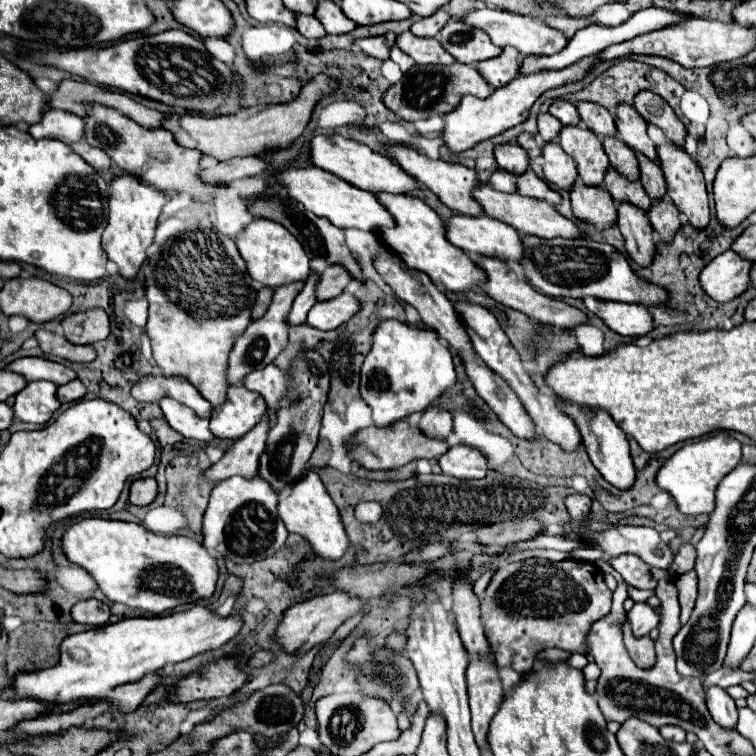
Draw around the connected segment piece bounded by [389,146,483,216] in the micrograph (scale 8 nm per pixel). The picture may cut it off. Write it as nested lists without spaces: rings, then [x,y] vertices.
[[[391,146],[389,148],[389,158],[395,160],[407,174],[411,174],[415,180],[419,180],[419,184],[423,184],[425,188],[429,188],[431,192],[435,192],[439,196],[439,200],[451,208],[455,214],[463,214],[463,216],[477,216],[477,214],[483,214],[481,212],[481,206],[477,206],[477,202],[473,202],[473,188],[477,188],[479,178],[477,178],[477,172],[463,166],[463,164],[457,164],[457,162],[445,162],[445,160],[431,160],[419,152],[415,152],[413,148],[407,148],[407,146]]]

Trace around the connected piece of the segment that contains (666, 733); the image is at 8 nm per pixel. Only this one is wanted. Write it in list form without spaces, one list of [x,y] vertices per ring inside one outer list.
[[[663,726],[659,728],[661,736],[665,740],[671,740],[671,742],[685,742],[685,730],[683,728],[677,728],[677,726]]]

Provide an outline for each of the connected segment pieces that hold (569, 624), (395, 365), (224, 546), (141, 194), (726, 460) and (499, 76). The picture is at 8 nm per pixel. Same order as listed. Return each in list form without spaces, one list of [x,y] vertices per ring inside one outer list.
[[[527,558],[509,562],[495,572],[481,600],[481,622],[497,666],[511,666],[523,674],[533,668],[533,658],[539,650],[561,648],[583,654],[589,626],[609,610],[611,590],[595,564],[583,560],[551,562],[545,558]]]
[[[383,320],[373,334],[373,348],[363,362],[359,390],[373,410],[375,426],[389,426],[407,414],[423,412],[455,382],[453,356],[435,330],[409,326],[399,320]]]
[[[241,476],[227,478],[215,484],[209,506],[203,516],[203,546],[217,558],[225,558],[233,564],[251,564],[273,556],[287,540],[287,528],[277,516],[277,494],[273,488],[259,480],[245,480]]]
[[[125,174],[121,178],[115,178],[111,182],[109,190],[109,224],[103,232],[103,248],[105,254],[111,262],[117,264],[119,274],[125,280],[133,280],[141,268],[141,264],[147,258],[147,248],[151,246],[155,238],[155,228],[157,228],[157,218],[161,214],[161,208],[165,202],[171,198],[171,194],[159,192],[137,178]]]
[[[713,432],[675,452],[657,474],[657,484],[669,492],[683,514],[711,514],[717,484],[741,462],[741,442],[727,432]]]
[[[503,48],[501,56],[493,60],[477,62],[473,66],[487,80],[487,84],[491,84],[491,88],[495,90],[499,86],[505,86],[507,82],[511,82],[517,76],[519,62],[521,62],[521,54],[515,48]]]

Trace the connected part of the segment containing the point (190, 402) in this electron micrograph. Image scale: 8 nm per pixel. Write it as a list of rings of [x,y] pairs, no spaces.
[[[145,376],[133,386],[133,398],[139,402],[159,402],[161,398],[177,400],[191,408],[197,416],[209,418],[213,406],[183,378],[167,378],[167,376]]]

